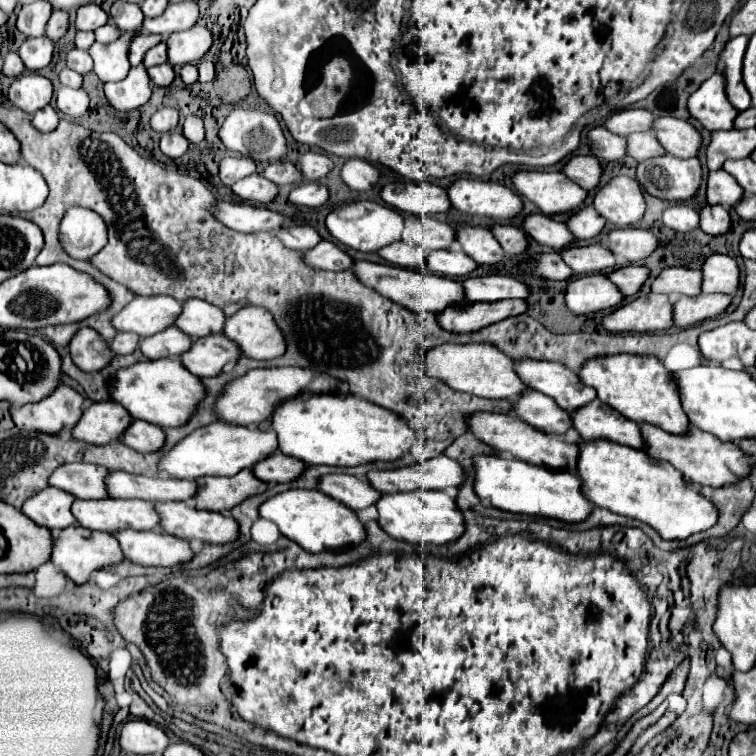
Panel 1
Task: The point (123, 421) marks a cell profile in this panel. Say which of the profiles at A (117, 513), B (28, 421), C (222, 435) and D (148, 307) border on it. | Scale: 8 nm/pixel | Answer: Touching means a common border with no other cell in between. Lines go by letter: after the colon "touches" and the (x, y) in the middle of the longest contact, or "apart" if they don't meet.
A: apart
B: touches (78, 421)
C: apart
D: apart

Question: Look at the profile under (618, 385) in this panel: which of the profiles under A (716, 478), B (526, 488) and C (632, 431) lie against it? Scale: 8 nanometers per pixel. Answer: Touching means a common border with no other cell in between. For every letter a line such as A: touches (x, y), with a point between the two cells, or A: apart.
A: touches (665, 430)
B: apart
C: touches (617, 411)

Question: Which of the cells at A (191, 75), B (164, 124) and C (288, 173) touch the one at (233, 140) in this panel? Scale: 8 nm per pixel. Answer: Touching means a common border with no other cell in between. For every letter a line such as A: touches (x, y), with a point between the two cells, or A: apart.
A: apart
B: apart
C: touches (275, 160)

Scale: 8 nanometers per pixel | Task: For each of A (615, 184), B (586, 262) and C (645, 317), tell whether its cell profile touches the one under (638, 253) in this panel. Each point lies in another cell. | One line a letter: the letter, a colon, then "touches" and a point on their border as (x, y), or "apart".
A: touches (626, 227)
B: touches (611, 251)
C: apart

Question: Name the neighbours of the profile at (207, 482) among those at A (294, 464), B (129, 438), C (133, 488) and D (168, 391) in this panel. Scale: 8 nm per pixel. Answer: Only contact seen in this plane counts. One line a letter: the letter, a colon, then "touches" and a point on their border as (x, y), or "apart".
A: touches (259, 478)
B: apart
C: touches (197, 489)
D: apart

